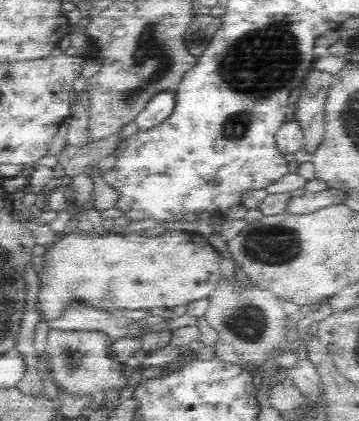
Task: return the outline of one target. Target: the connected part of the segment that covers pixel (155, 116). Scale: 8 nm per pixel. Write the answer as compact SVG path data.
M162 91L156 93L148 105L144 107L143 111L136 116L134 123L136 123L140 132L147 132L157 125L160 125L173 112L176 105L176 98L174 91Z

